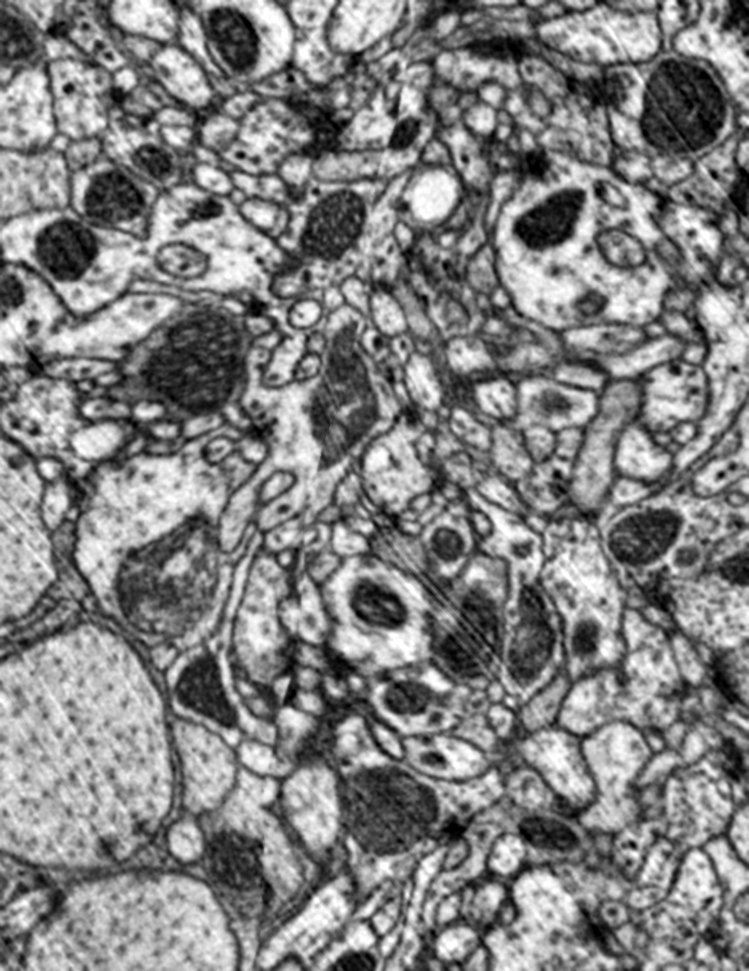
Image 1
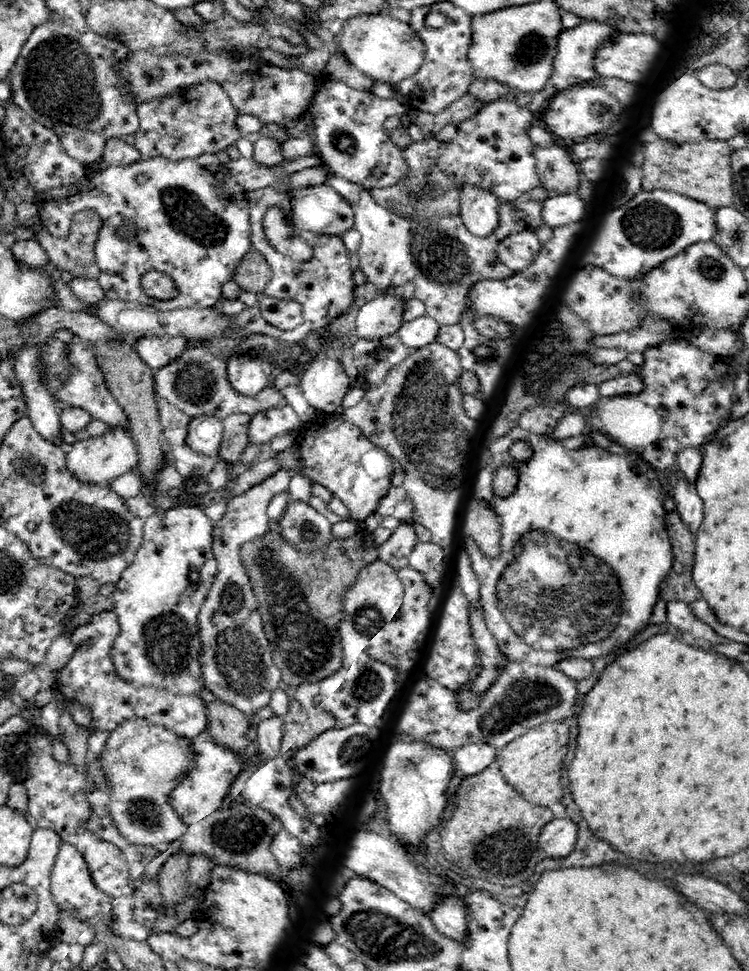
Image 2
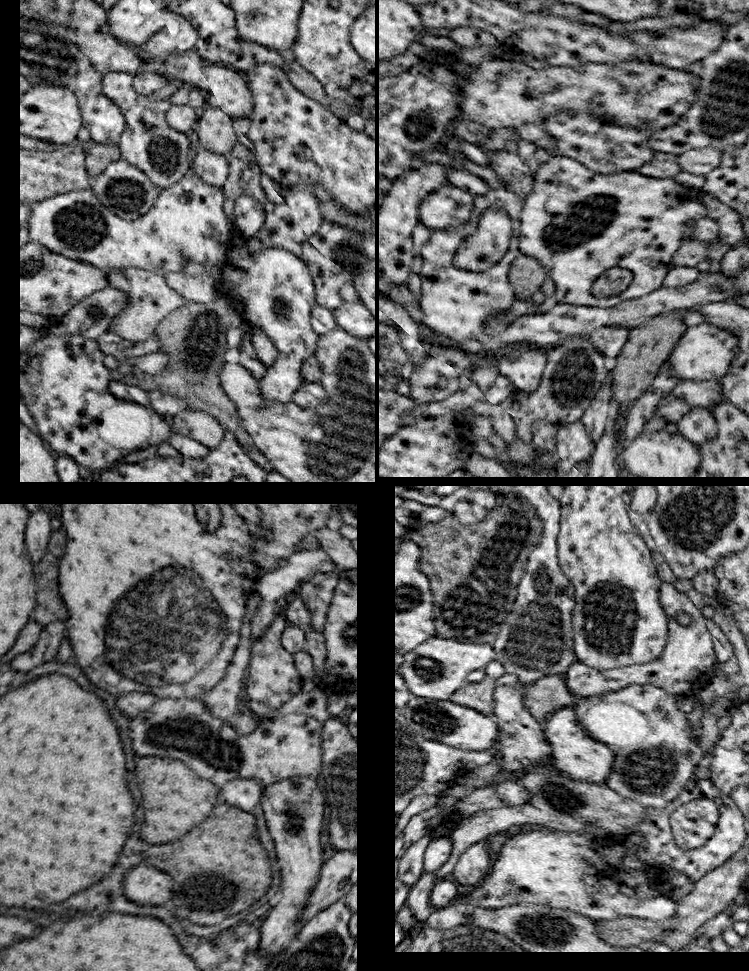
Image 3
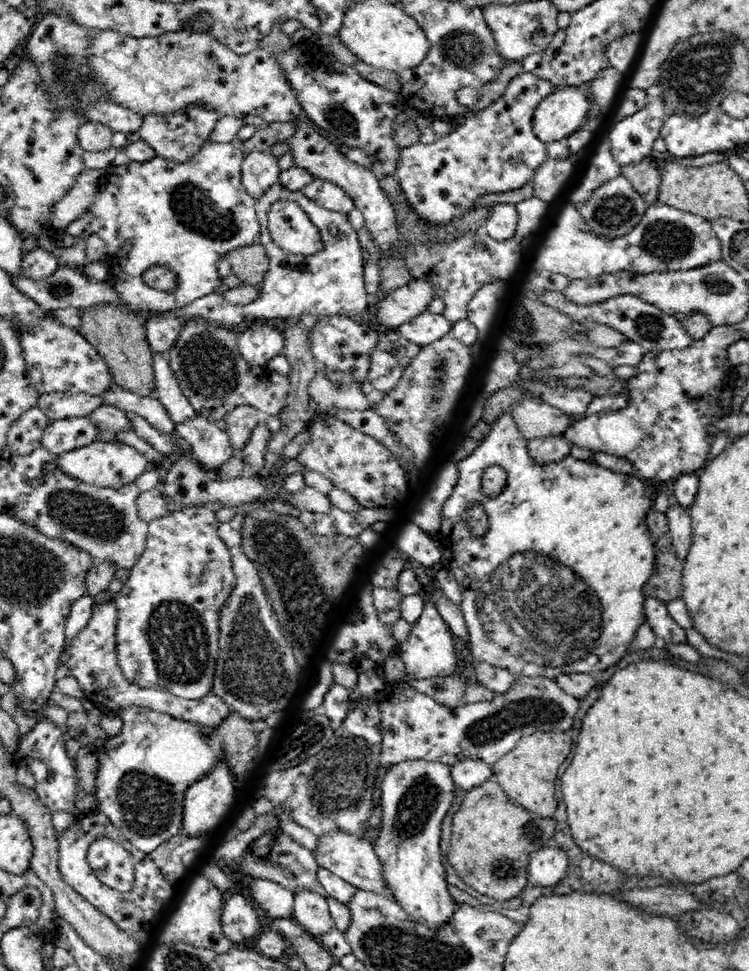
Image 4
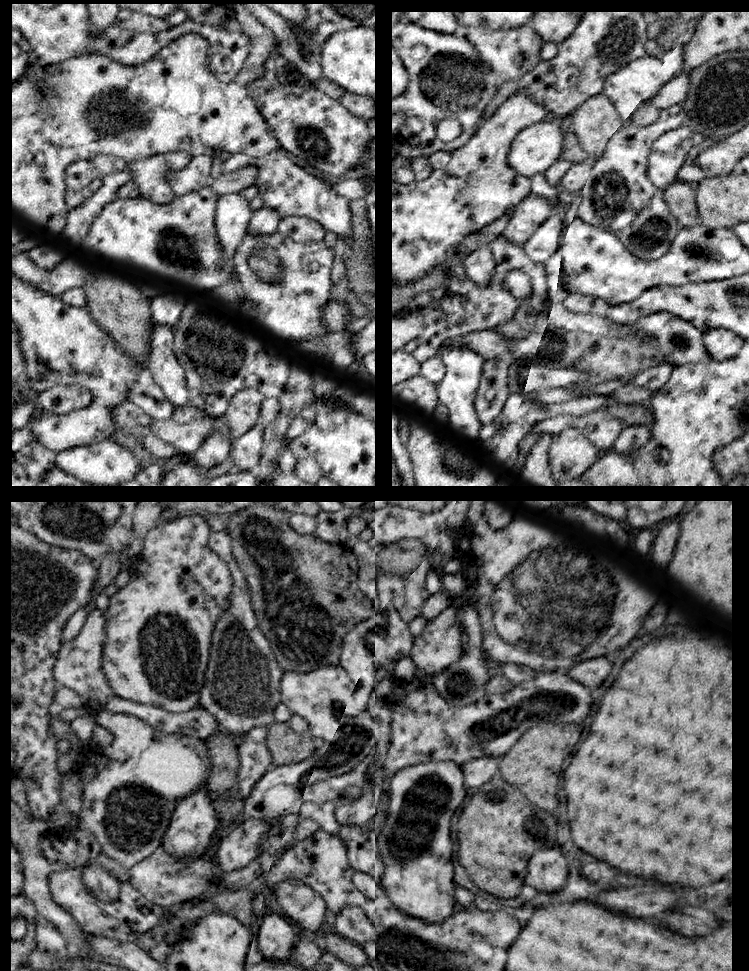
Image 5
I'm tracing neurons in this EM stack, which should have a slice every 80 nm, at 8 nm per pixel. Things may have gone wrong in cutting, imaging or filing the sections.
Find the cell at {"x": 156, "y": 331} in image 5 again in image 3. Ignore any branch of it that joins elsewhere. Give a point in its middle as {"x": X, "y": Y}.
{"x": 596, "y": 416}

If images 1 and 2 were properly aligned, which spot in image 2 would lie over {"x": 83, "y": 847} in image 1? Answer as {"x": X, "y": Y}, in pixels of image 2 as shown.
{"x": 667, "y": 838}

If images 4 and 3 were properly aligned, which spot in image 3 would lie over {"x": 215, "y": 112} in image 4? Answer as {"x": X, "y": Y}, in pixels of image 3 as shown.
{"x": 568, "y": 129}

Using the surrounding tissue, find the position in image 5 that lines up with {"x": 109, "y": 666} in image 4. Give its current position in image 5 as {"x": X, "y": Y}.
{"x": 103, "y": 679}

